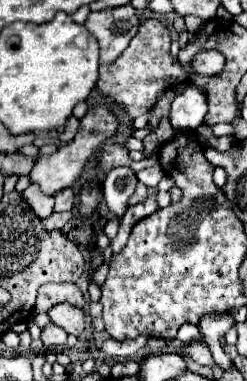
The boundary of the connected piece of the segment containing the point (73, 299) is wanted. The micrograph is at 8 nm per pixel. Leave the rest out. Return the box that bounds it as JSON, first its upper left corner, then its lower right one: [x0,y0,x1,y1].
[34,283,86,313]

